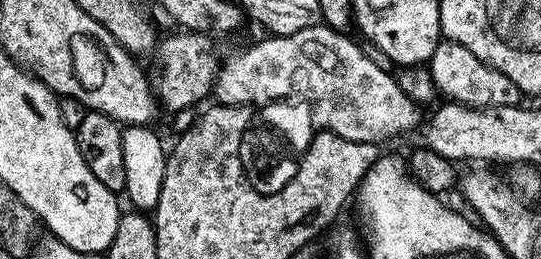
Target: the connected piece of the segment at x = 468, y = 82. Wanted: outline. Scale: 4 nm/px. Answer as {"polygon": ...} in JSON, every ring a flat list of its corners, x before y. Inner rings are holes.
{"polygon":[[441,41,426,66,432,75,437,92,441,96,444,95,445,100,461,103,467,107,521,106,522,93,518,85,514,85,514,81,510,81,506,73,498,73,498,69,478,61,478,57,474,57,474,53,466,49,466,45]]}

